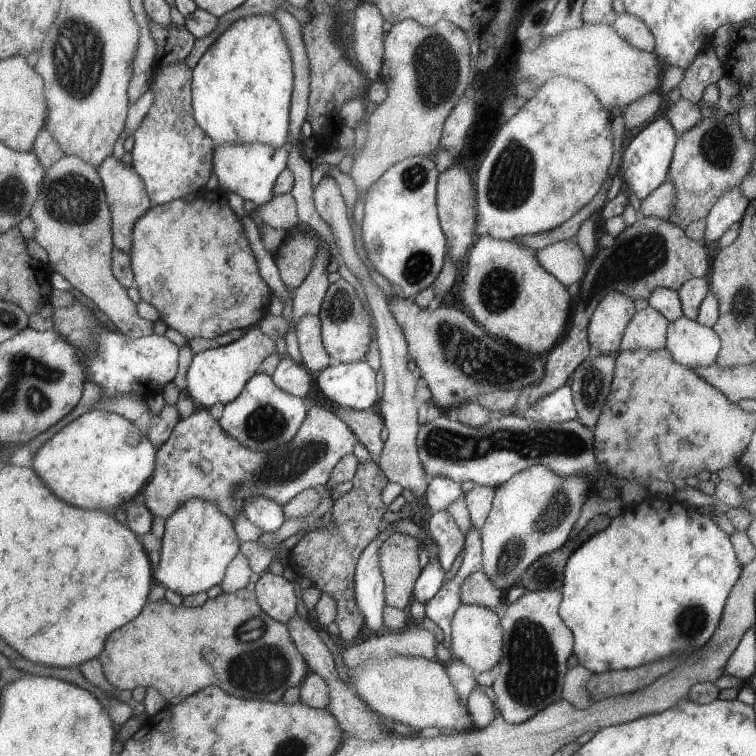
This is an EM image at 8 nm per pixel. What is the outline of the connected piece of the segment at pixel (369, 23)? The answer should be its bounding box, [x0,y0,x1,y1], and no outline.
[354,2,384,81]

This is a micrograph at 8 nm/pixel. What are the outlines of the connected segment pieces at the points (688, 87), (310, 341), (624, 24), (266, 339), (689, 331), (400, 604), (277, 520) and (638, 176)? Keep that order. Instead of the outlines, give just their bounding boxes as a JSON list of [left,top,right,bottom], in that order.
[[677,44,725,104],[296,314,332,372],[612,12,655,52],[181,326,276,410],[665,316,722,367],[379,534,420,610],[243,498,286,534],[619,117,678,201]]

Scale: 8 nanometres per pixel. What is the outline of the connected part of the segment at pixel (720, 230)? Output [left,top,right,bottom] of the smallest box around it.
[705,186,750,242]

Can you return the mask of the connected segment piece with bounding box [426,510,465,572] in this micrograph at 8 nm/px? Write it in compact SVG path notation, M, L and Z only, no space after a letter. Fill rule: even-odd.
M448 511L434 512L428 518L426 526L428 526L426 532L432 535L432 539L438 546L440 566L448 572L457 556L464 550L465 536Z

